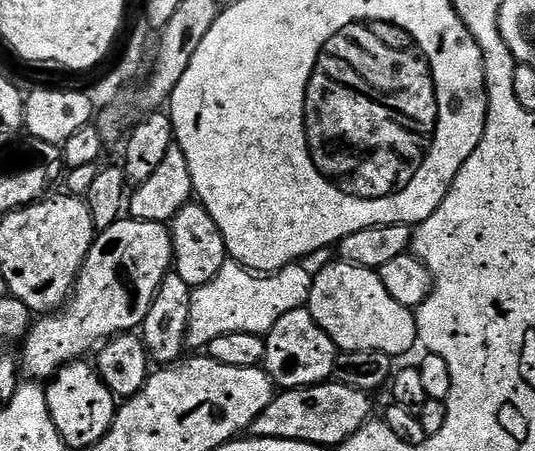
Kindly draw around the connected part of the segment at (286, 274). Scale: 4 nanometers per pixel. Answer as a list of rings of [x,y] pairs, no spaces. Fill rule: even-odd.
[[[227,261],[207,285],[192,288],[191,313],[187,317],[187,333],[185,342],[190,348],[208,348],[215,337],[223,337],[227,333],[251,333],[266,336],[283,317],[283,313],[291,313],[291,309],[299,309],[308,304],[311,297],[311,285],[314,272],[308,271],[300,262],[293,263],[272,273],[248,271],[239,263]]]

